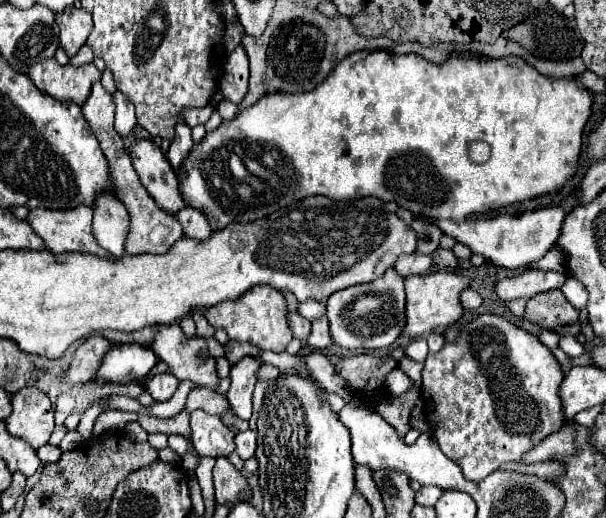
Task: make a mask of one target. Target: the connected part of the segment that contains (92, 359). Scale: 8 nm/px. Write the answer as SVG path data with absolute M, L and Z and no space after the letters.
M91 336L87 338L77 350L75 356L69 364L69 368L63 372L63 380L69 384L79 384L79 382L89 382L95 378L95 372L101 364L101 358L105 352L111 348L111 342L101 338L101 336Z

